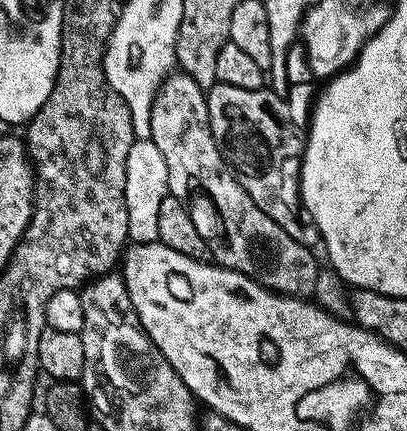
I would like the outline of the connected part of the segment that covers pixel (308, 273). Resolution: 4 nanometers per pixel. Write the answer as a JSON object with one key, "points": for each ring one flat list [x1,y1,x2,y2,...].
{"points":[[172,71,161,83,157,95,153,99,153,115,149,121,151,135,149,140,157,143,157,151,165,158,165,171,169,178,169,189,176,197,191,199,196,193,199,197,208,197,215,213,192,212,193,223,197,223,197,231,201,239,211,252,211,261,224,269,235,269,241,275,253,279,258,285,264,285,273,293,283,293,286,297,310,298,314,291,314,284,321,270,321,265,315,262,315,257,308,246,297,243,293,235,285,235,285,231,245,191,245,187,239,182,234,169,227,164,221,155,217,143,213,139,213,131,209,123,209,111,207,110,207,94,205,90,189,75,182,71]]}

